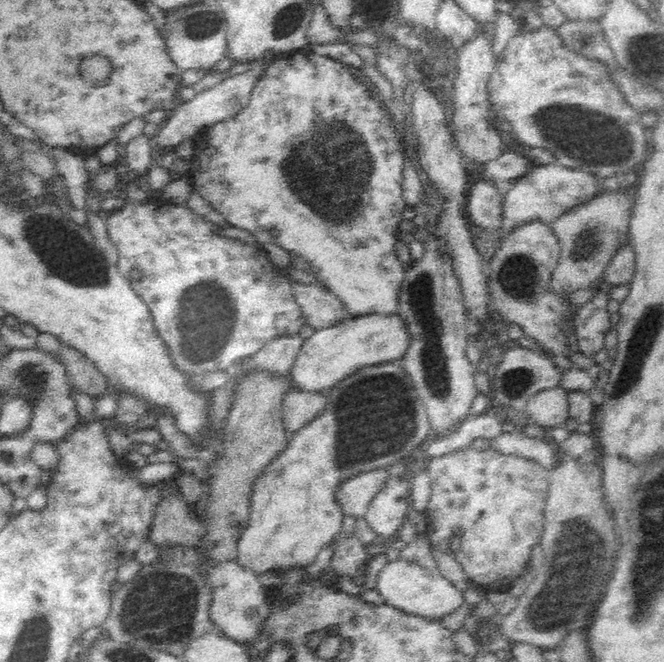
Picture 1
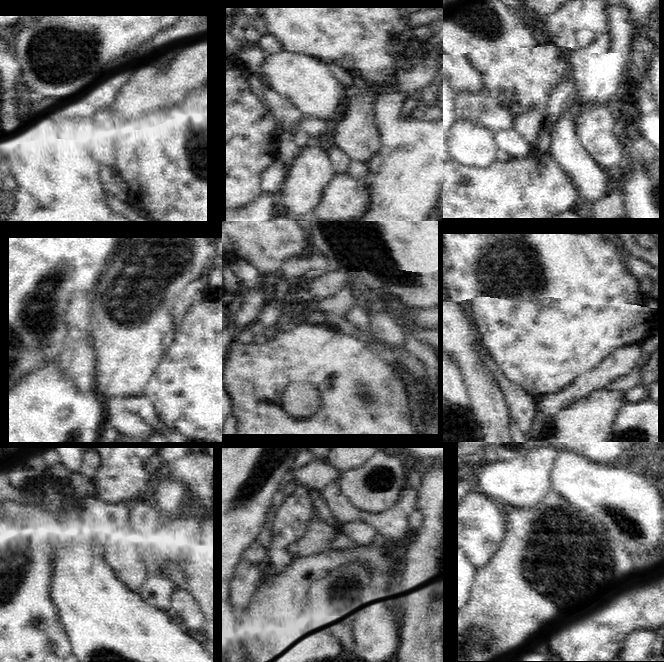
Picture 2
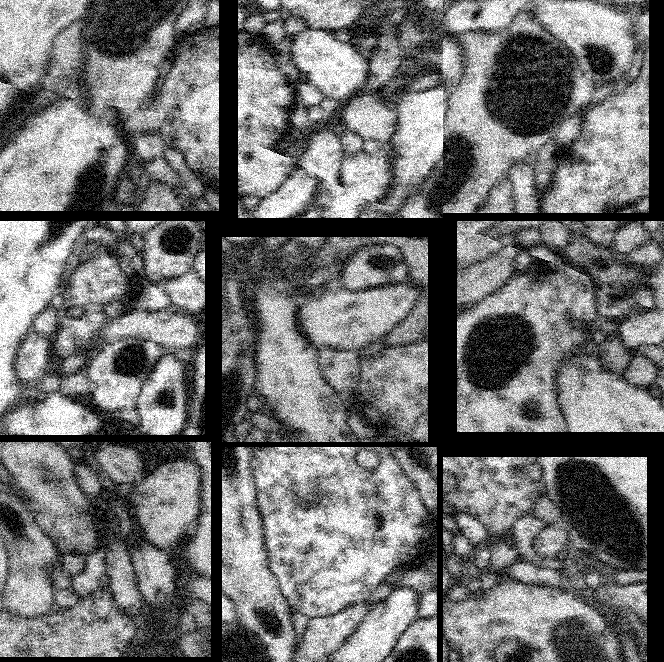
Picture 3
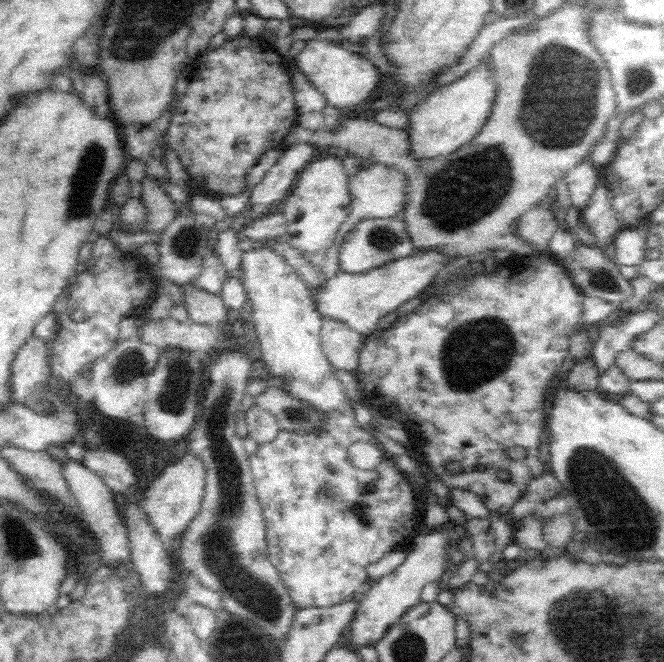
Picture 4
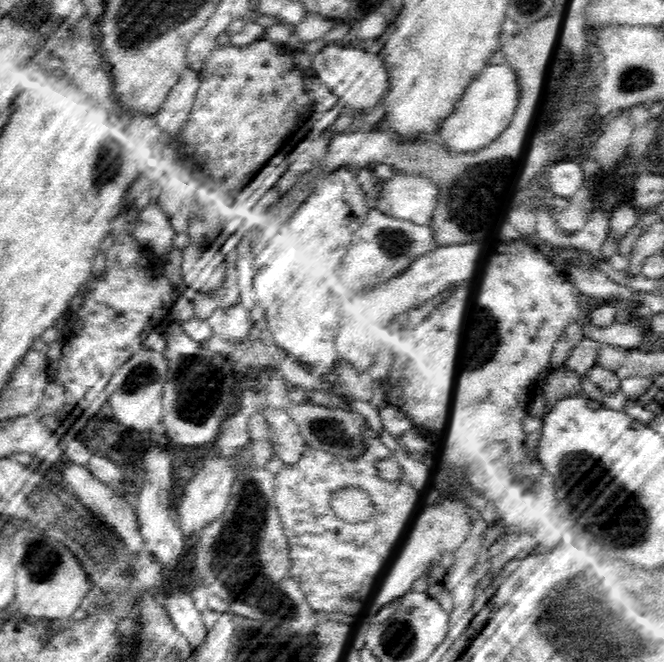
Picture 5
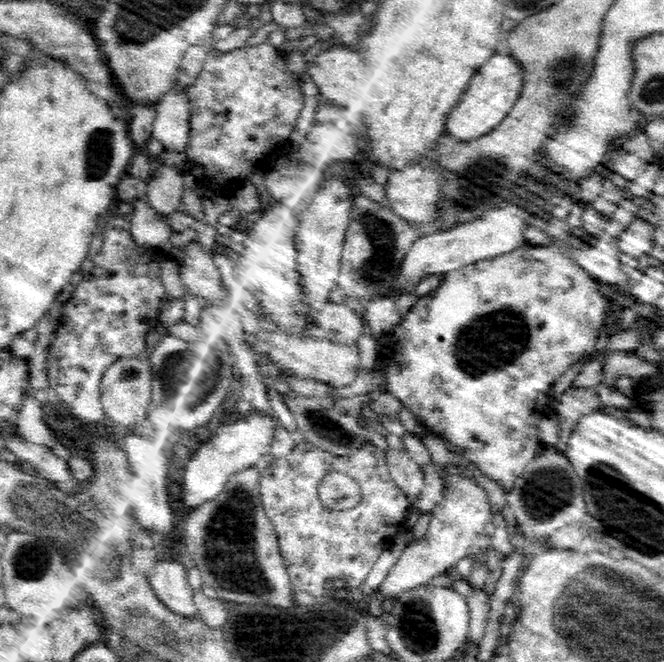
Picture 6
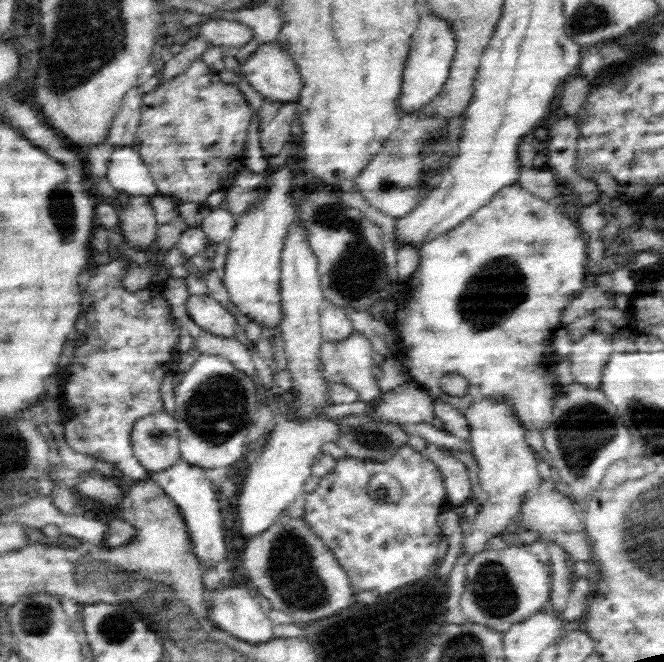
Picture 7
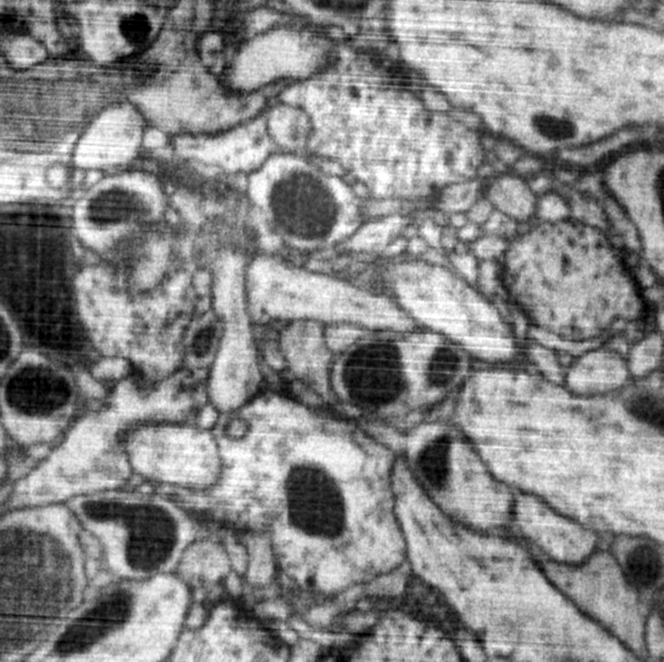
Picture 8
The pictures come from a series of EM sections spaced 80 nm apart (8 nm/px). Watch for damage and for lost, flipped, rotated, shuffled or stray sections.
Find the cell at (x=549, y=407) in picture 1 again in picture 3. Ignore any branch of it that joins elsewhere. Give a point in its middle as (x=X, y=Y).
(x=161, y=206)

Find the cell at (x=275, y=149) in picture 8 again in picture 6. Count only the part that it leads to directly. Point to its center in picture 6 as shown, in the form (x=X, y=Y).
(x=154, y=512)

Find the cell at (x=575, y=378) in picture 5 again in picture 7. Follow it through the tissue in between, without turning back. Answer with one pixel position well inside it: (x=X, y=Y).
(x=587, y=358)

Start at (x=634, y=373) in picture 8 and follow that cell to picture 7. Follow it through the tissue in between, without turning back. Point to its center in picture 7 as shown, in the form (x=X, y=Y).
(x=229, y=34)

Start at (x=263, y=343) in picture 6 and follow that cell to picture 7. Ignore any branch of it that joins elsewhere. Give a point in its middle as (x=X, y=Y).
(x=350, y=361)

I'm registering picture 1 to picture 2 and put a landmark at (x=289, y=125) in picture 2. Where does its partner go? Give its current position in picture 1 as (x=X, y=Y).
(x=412, y=544)

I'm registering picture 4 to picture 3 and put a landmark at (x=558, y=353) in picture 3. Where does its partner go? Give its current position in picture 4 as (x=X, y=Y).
(x=530, y=358)

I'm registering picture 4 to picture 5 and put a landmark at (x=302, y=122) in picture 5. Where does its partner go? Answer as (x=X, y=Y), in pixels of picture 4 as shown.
(x=294, y=121)

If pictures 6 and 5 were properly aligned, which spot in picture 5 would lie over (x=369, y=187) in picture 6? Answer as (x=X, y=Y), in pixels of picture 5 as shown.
(x=379, y=195)

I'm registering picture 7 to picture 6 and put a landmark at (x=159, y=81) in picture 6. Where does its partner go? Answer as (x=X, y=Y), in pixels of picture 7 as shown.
(x=99, y=131)

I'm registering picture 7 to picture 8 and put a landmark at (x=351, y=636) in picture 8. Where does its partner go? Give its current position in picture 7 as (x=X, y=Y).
(x=610, y=202)

